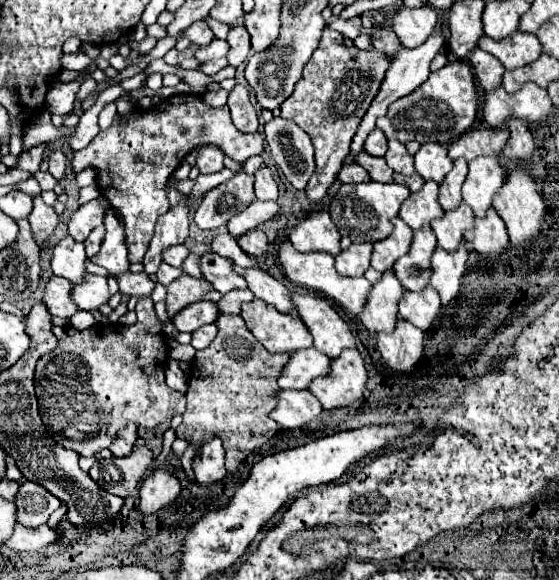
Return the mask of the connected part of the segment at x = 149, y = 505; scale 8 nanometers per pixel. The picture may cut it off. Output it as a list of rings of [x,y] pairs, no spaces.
[[[167,469],[151,471],[139,489],[139,509],[145,515],[157,513],[161,507],[173,503],[181,491],[179,479]]]

